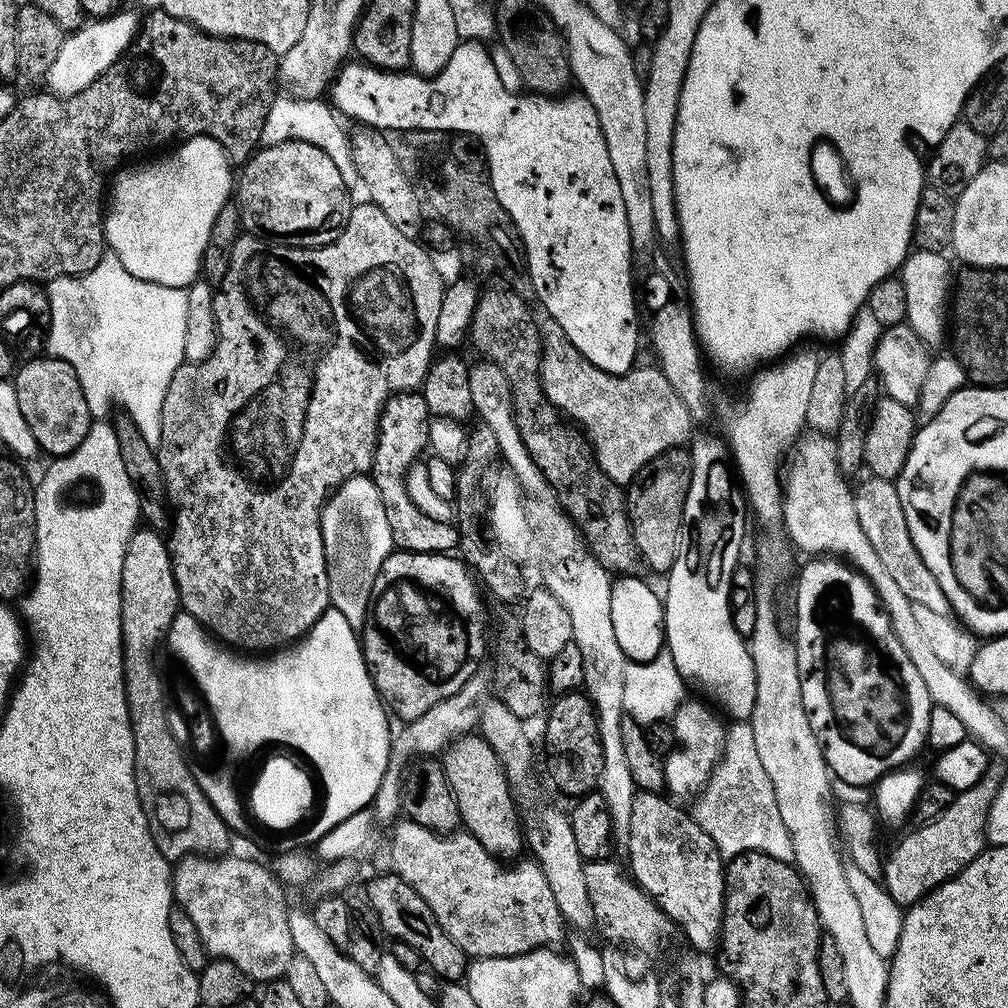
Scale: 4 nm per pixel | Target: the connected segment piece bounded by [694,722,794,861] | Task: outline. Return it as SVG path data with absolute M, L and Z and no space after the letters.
M736 722L727 729L724 738L724 754L712 771L704 791L695 797L694 817L717 844L724 858L743 856L746 852L761 852L779 860L791 861L794 846L790 834L778 814L778 802L774 800L774 786L758 758L754 747L752 725Z

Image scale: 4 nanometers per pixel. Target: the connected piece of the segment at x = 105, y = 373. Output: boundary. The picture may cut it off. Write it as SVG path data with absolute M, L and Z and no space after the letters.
M111 254L102 256L95 267L91 268L88 272L81 273L79 276L56 276L55 279L47 283L46 291L48 294L49 327L48 335L45 337L45 351L47 355L57 357L59 360L64 360L71 365L76 377L79 378L79 385L82 386L83 397L86 398L88 412L91 413L93 419L105 419L109 415L107 412L108 409L111 408L112 402L117 399L122 404L121 409L127 413L131 419L136 417L136 412L140 412L140 408L148 408L148 404L152 404L152 408L156 408L156 426L161 426L162 402L165 401L166 390L169 388L173 374L186 360L187 291L183 288L170 288L164 284L138 279L136 275L130 274L130 272L122 266L120 260Z

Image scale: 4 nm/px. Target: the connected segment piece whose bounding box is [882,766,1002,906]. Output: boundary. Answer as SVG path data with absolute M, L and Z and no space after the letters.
M996 766L989 767L987 773L965 792L956 792L950 806L933 820L923 821L917 832L904 836L900 845L887 857L883 865L882 883L896 904L911 906L922 897L933 892L940 884L945 884L957 876L974 858L978 858L986 847L988 811L1000 789L1002 773Z

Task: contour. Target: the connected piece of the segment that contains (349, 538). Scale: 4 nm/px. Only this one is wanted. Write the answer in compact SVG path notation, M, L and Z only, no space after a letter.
M367 475L349 476L327 497L320 517L324 535L324 556L328 567L328 599L357 630L363 629L374 599L372 587L382 562L394 551L394 534L387 521L379 491Z

